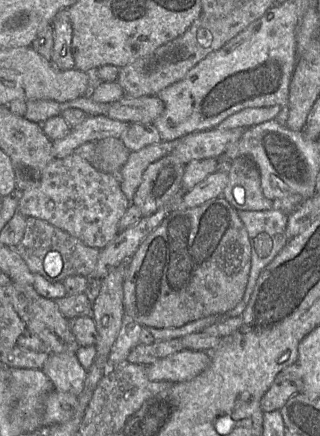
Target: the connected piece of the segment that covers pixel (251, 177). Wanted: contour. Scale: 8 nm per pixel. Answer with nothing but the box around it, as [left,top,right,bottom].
[222,156,274,211]

